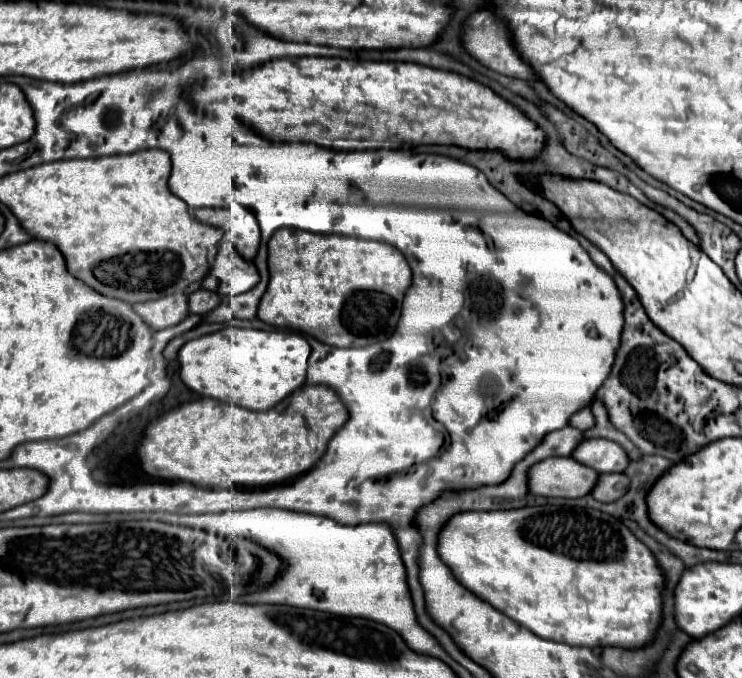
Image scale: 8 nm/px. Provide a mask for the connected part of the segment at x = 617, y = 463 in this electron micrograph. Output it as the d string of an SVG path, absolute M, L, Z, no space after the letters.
M589 438L577 444L577 448L571 454L575 460L579 460L585 466L591 466L595 472L623 472L629 464L629 458L625 450L611 442L611 440L599 440Z

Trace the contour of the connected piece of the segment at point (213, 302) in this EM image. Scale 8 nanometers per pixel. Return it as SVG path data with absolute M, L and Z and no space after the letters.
M197 290L189 296L189 312L191 314L207 314L221 302L219 294L211 294L209 290Z

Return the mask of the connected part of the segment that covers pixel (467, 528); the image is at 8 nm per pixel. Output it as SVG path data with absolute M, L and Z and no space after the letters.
M549 498L545 506L459 512L443 524L437 544L439 558L467 590L541 638L587 648L639 648L655 636L661 622L663 574L651 550L621 520L601 510L581 508L565 498Z

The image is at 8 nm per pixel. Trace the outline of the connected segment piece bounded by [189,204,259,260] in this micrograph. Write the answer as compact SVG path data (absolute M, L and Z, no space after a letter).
M231 204L225 208L191 208L189 212L203 224L221 228L225 232L231 230L237 252L247 260L255 258L259 248L259 226L251 210L243 208L241 204Z

